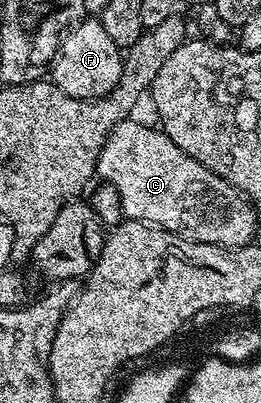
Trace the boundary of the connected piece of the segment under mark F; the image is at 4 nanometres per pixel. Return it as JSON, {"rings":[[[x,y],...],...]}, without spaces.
{"rings":[[[86,17],[69,28],[51,64],[51,81],[76,99],[104,99],[121,79],[123,51],[107,37],[100,18]]]}

